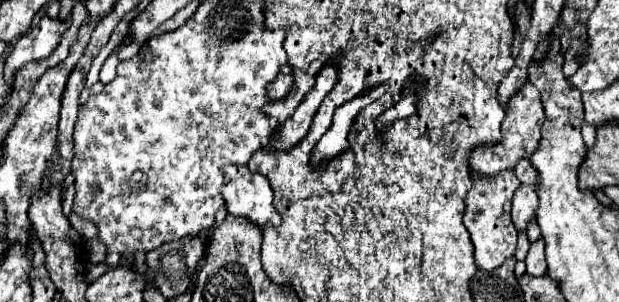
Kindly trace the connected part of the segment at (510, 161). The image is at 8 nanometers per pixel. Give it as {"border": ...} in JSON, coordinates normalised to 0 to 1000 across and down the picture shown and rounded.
{"border":[[[851,265],[848,285],[842,285],[842,298],[819,344],[816,397],[809,411],[809,470],[796,483],[796,497],[764,497],[764,510],[758,517],[758,550],[787,583],[800,583],[809,563],[829,563],[842,523],[855,523],[855,510],[861,510],[861,497],[868,490],[877,397],[880,377],[874,351],[874,311],[868,311],[868,291]]]}

